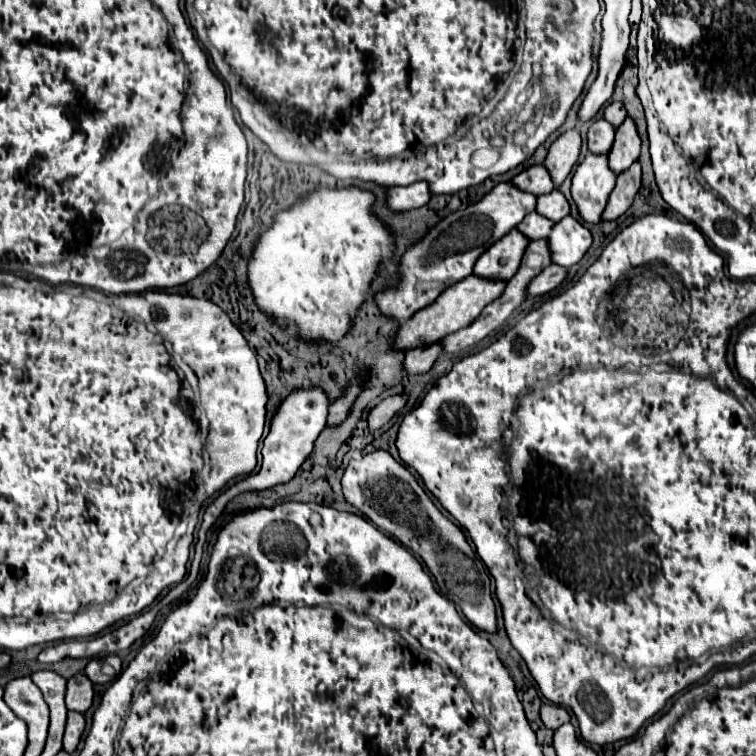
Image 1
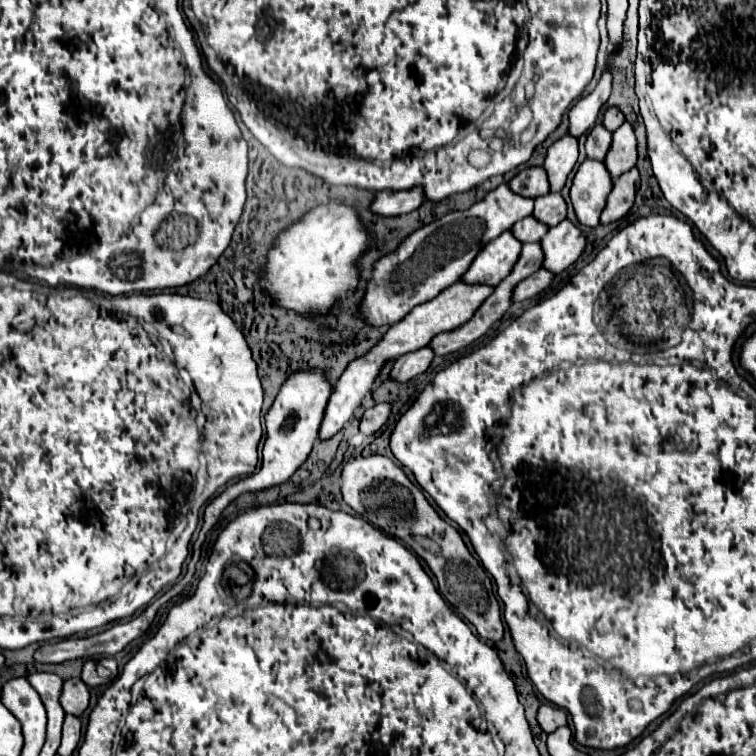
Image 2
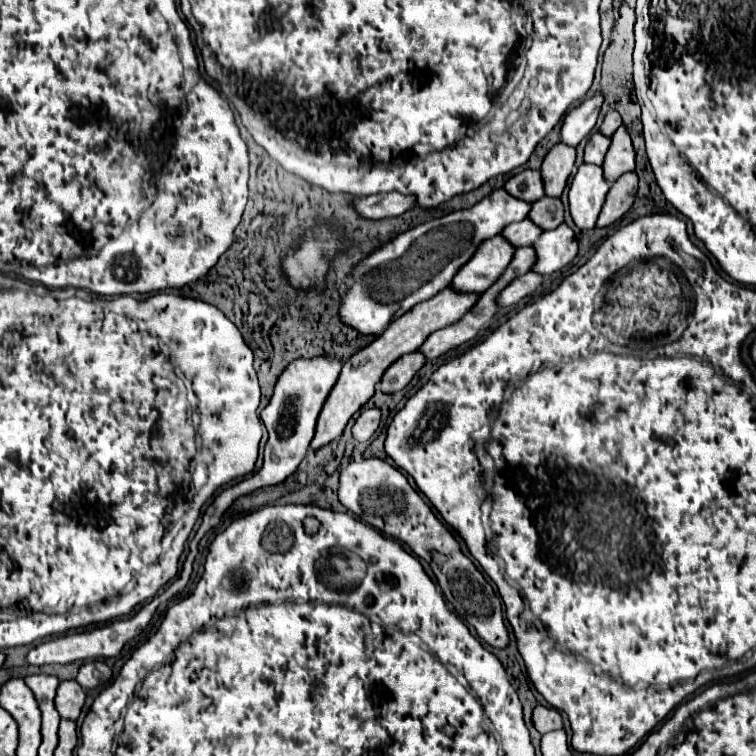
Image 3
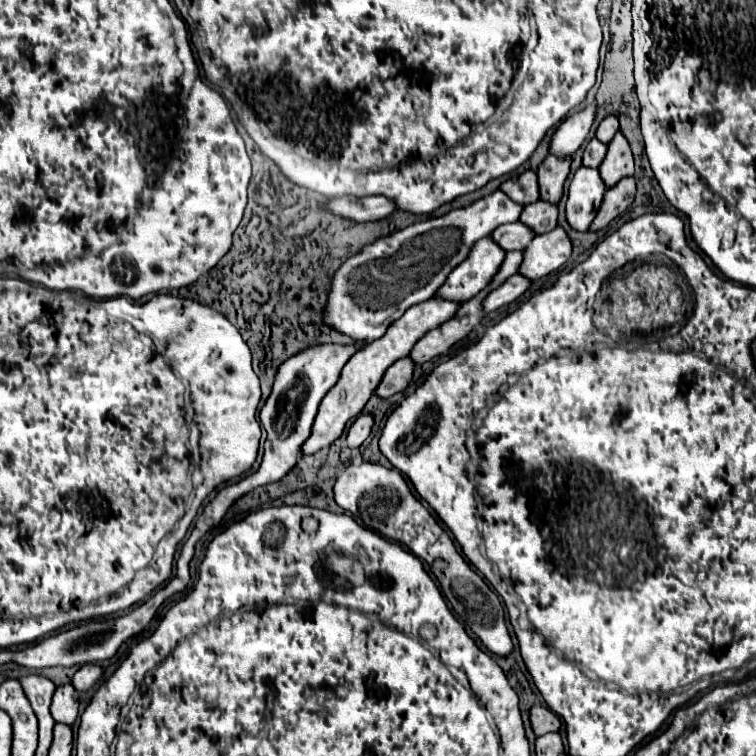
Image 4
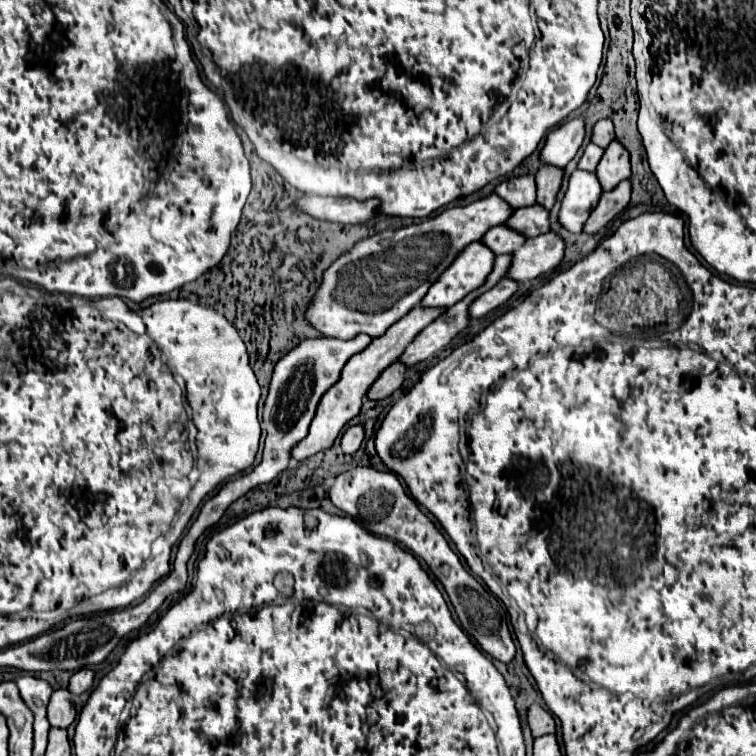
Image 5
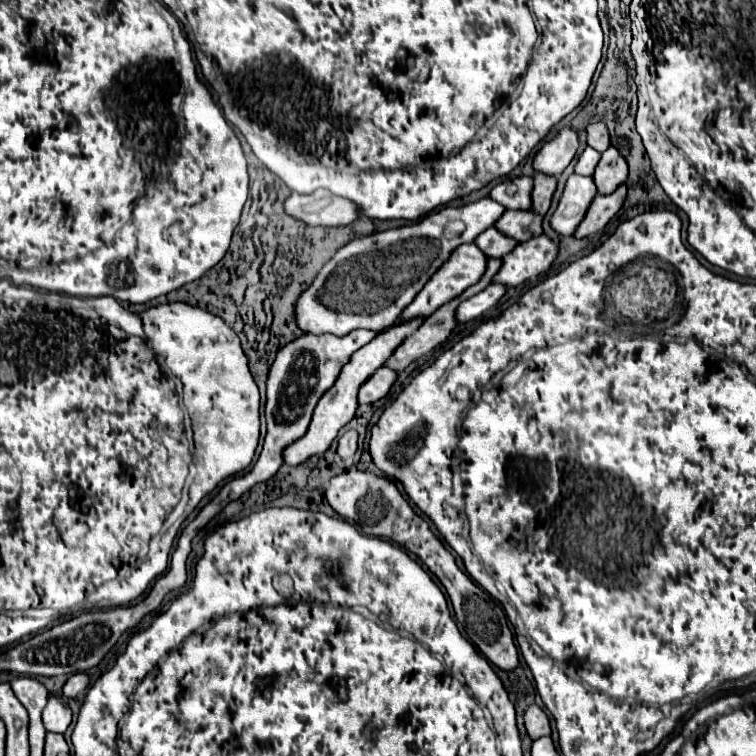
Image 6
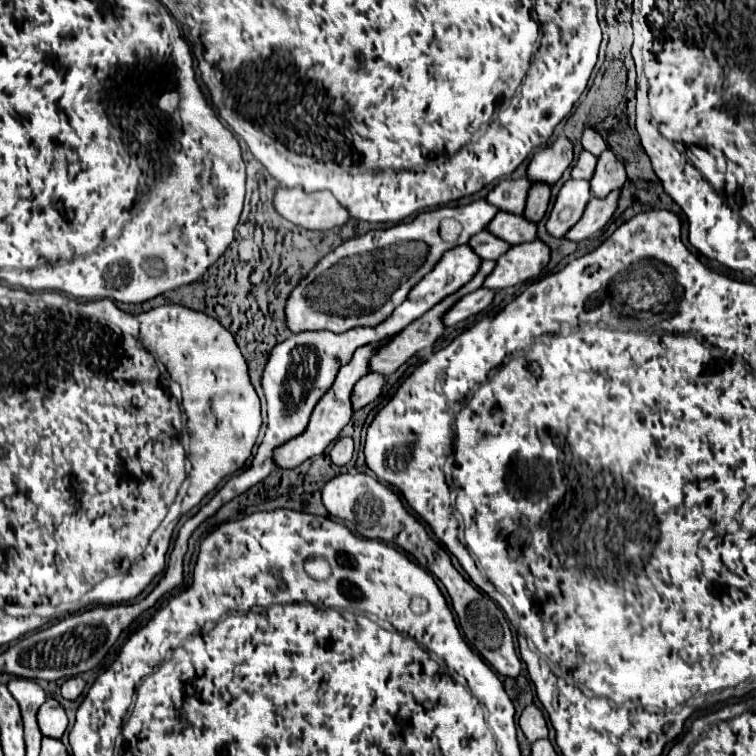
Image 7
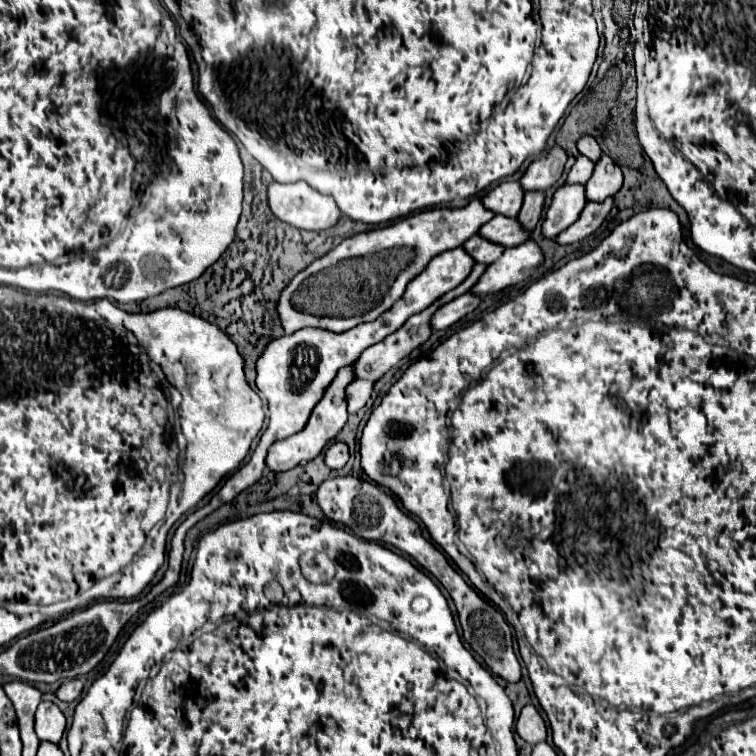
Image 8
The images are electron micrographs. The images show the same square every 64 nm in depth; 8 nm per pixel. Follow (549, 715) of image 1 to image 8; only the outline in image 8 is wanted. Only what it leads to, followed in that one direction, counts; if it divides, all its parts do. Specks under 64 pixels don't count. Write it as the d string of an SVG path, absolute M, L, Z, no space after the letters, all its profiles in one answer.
M526 704L522 708L522 714L516 722L516 732L532 746L546 740L546 724L544 724L540 712L532 704Z

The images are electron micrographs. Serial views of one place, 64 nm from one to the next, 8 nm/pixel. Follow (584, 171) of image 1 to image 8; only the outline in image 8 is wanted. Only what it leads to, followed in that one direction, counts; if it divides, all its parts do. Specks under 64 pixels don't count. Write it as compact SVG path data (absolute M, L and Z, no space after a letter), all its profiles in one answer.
M582 184L560 186L546 212L546 218L542 224L542 234L546 238L554 238L560 232L564 232L564 228L572 226L578 220L584 206L586 206L586 194L584 194Z

